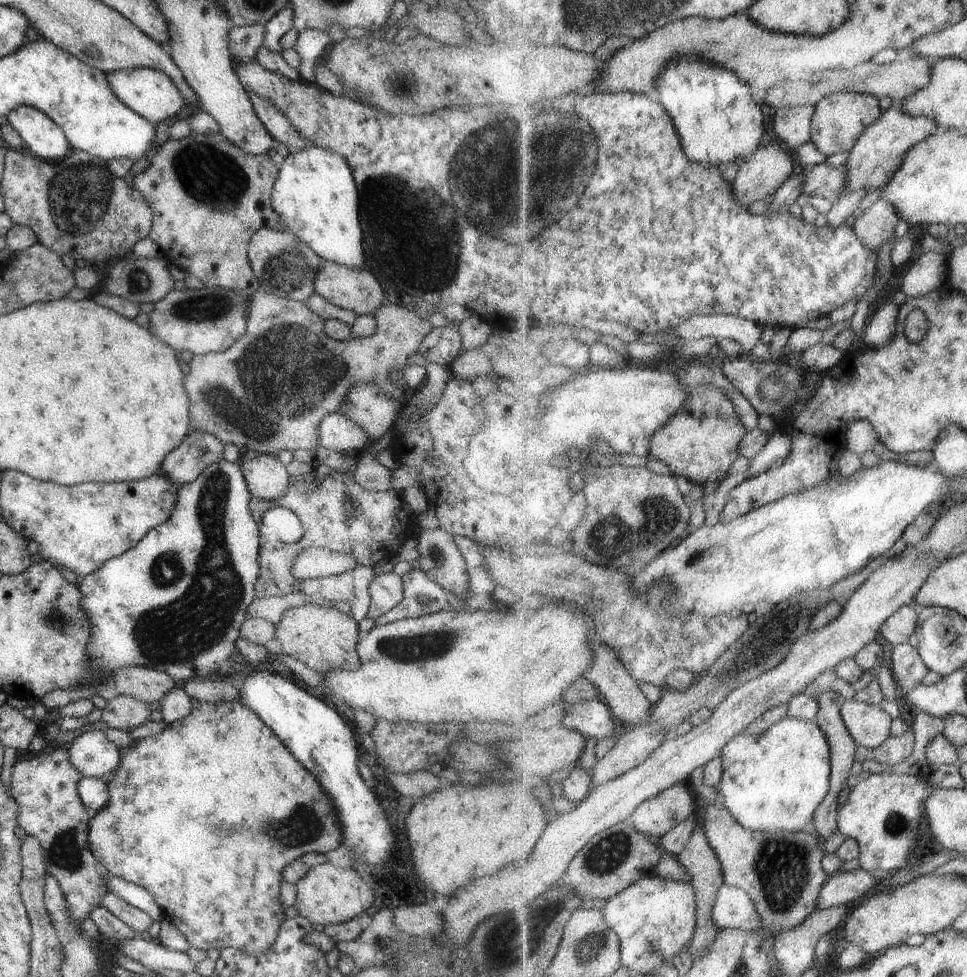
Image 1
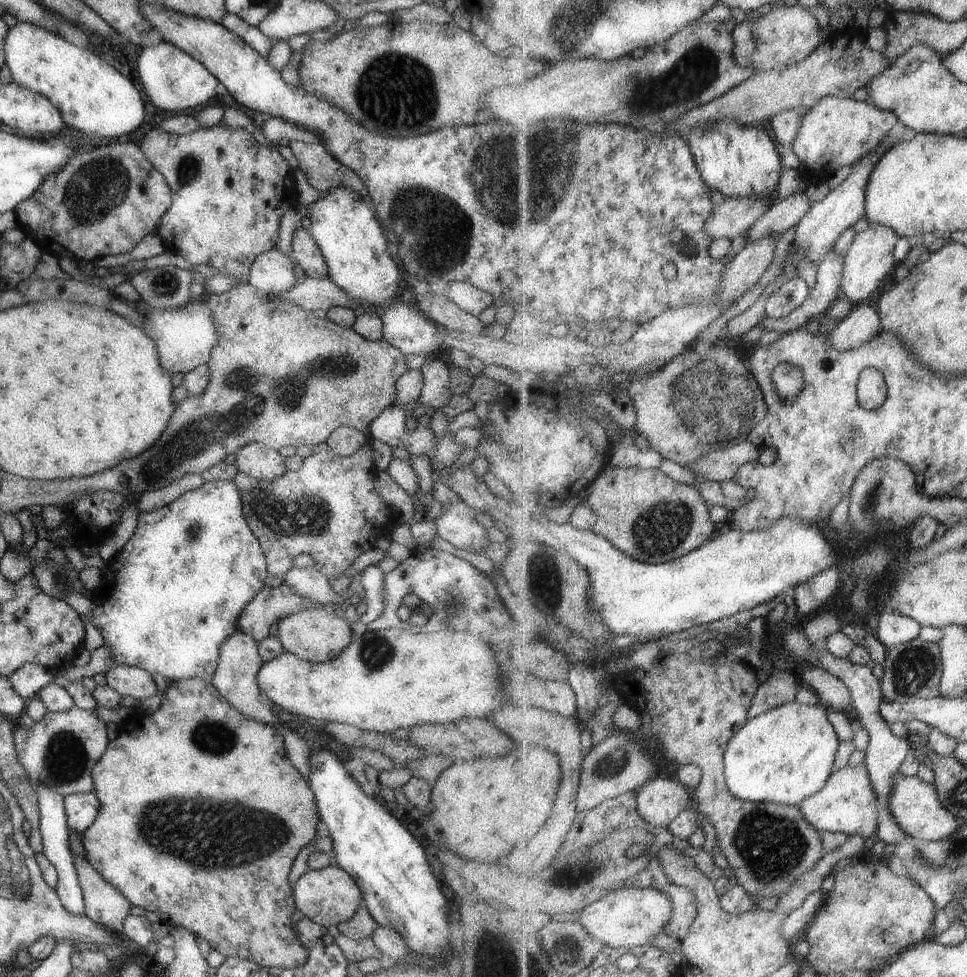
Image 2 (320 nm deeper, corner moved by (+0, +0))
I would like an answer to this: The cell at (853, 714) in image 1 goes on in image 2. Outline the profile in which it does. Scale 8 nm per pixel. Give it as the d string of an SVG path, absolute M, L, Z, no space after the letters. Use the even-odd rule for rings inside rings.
M811 664L803 672L803 680L818 694L821 702L854 717L853 697L849 687L837 675Z

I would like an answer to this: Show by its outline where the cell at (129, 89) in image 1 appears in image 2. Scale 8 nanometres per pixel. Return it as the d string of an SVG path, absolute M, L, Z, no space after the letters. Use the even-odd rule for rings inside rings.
M162 40L155 46L142 47L136 62L145 95L159 110L183 112L197 108L215 96L218 80L198 60L169 41Z

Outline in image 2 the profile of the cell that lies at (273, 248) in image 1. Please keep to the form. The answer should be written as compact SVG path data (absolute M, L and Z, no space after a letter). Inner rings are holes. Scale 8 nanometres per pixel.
M275 248L260 252L248 268L246 280L258 292L278 295L296 281L289 259Z

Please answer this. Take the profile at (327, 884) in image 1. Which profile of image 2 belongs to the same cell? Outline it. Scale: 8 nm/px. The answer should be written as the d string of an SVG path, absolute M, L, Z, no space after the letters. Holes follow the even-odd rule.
M337 865L305 871L296 880L291 895L294 898L294 906L304 917L325 928L346 921L359 906L362 906L362 894L359 887L353 878Z

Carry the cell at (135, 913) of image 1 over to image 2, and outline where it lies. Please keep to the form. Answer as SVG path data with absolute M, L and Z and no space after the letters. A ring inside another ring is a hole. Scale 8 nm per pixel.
M71 855L71 862L76 872L78 887L83 899L83 915L96 924L103 924L107 930L119 935L123 919L129 914L131 904L122 897L122 894L109 883L81 856Z

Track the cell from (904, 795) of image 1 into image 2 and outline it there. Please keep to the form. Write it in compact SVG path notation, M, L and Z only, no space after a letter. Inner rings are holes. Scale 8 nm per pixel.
M865 762L856 766L846 766L834 771L829 777L826 787L816 795L805 799L799 806L804 817L818 831L843 832L848 836L861 835L865 838L878 832L878 796Z

